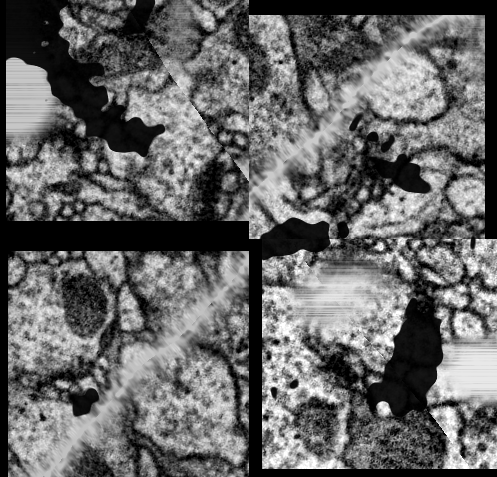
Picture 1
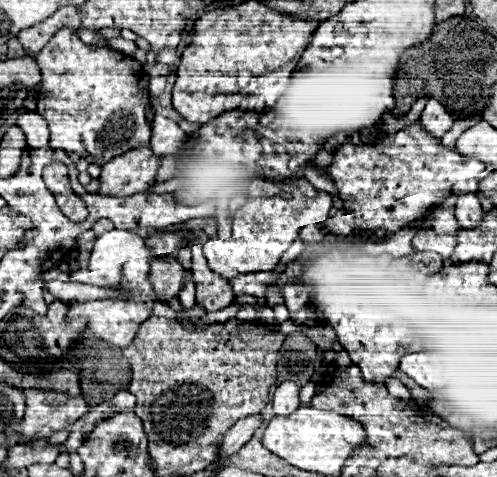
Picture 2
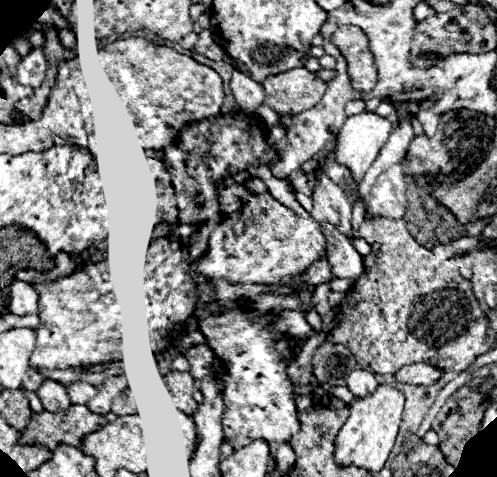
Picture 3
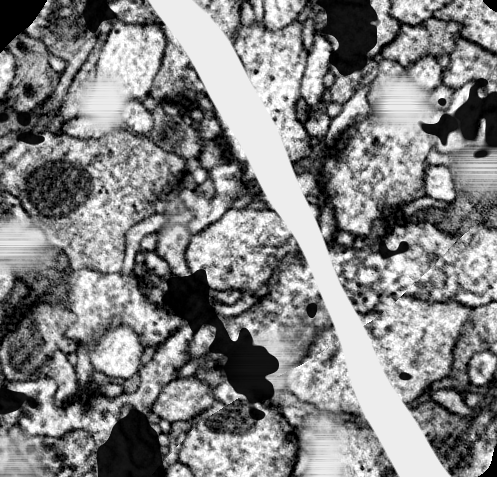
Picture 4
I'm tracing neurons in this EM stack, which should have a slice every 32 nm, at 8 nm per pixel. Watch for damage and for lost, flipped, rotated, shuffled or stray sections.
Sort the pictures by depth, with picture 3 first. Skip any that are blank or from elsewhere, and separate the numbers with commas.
3, 2, 4, 1

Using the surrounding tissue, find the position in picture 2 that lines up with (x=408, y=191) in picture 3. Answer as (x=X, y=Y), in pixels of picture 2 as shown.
(x=96, y=333)

